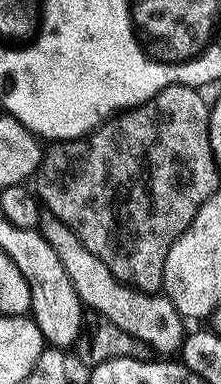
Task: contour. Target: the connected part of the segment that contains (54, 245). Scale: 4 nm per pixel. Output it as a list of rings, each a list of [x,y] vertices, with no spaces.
[[[44,211],[39,218],[39,226],[37,231],[43,235],[45,242],[49,242],[49,246],[57,254],[57,259],[61,261],[61,266],[65,266],[65,274],[69,274],[69,280],[73,282],[73,288],[77,290],[77,294],[81,298],[81,302],[88,309],[91,308],[95,312],[103,315],[102,319],[108,324],[113,324],[118,328],[125,330],[127,334],[137,338],[150,345],[150,347],[159,354],[167,354],[163,352],[180,351],[185,335],[184,317],[179,315],[179,311],[173,306],[173,302],[162,294],[152,294],[150,292],[140,292],[138,288],[133,288],[122,284],[120,280],[114,276],[109,270],[109,266],[105,266],[105,262],[101,262],[101,258],[97,258],[93,254],[89,254],[89,250],[85,246],[85,242],[81,242],[81,238],[69,226],[65,226],[65,222],[61,222],[61,218],[57,218],[52,212]]]

